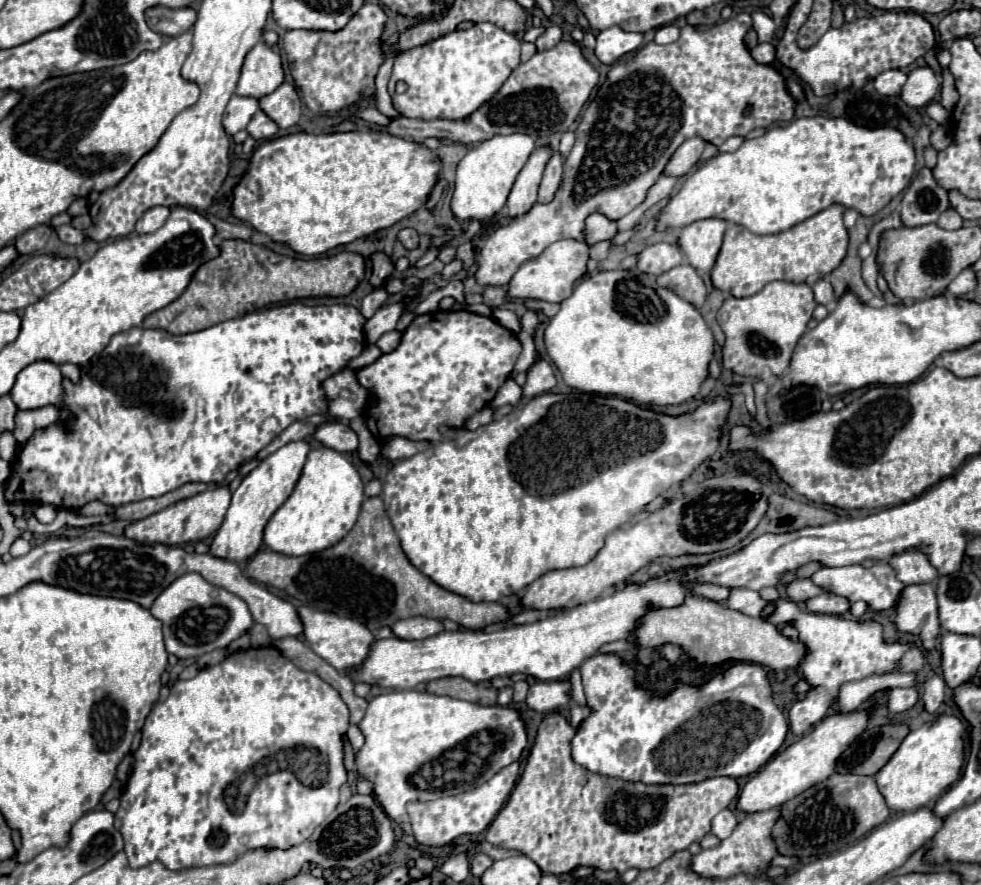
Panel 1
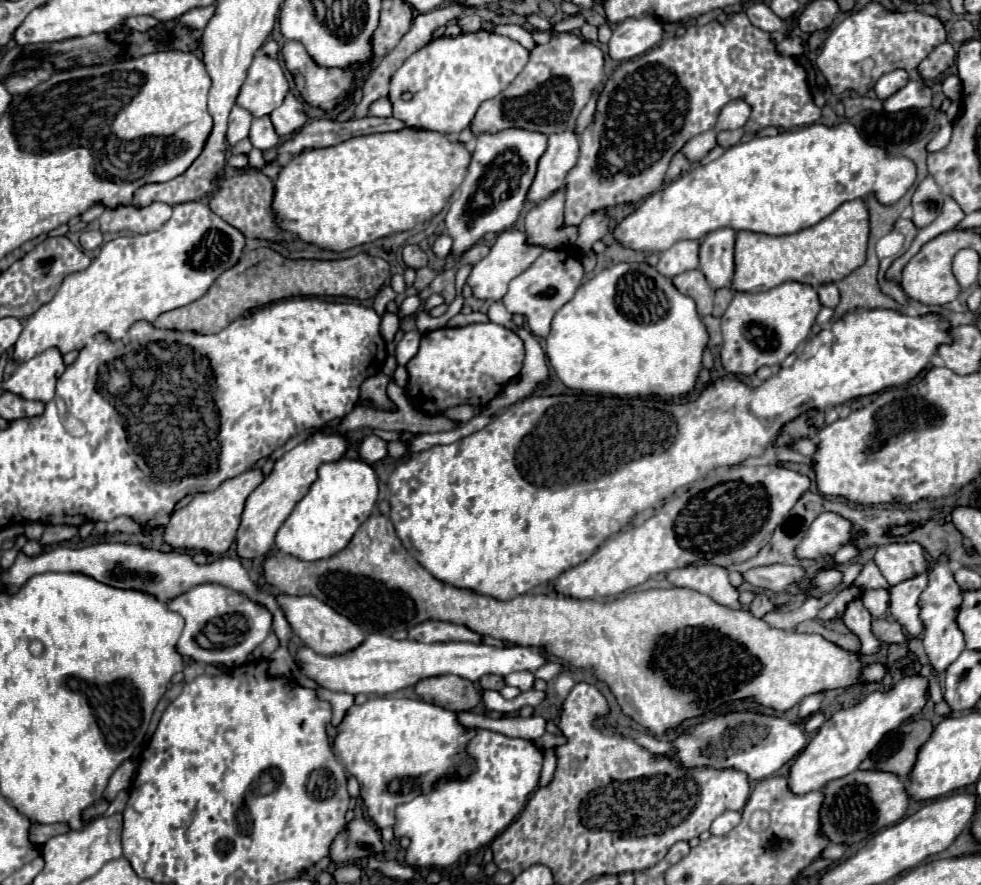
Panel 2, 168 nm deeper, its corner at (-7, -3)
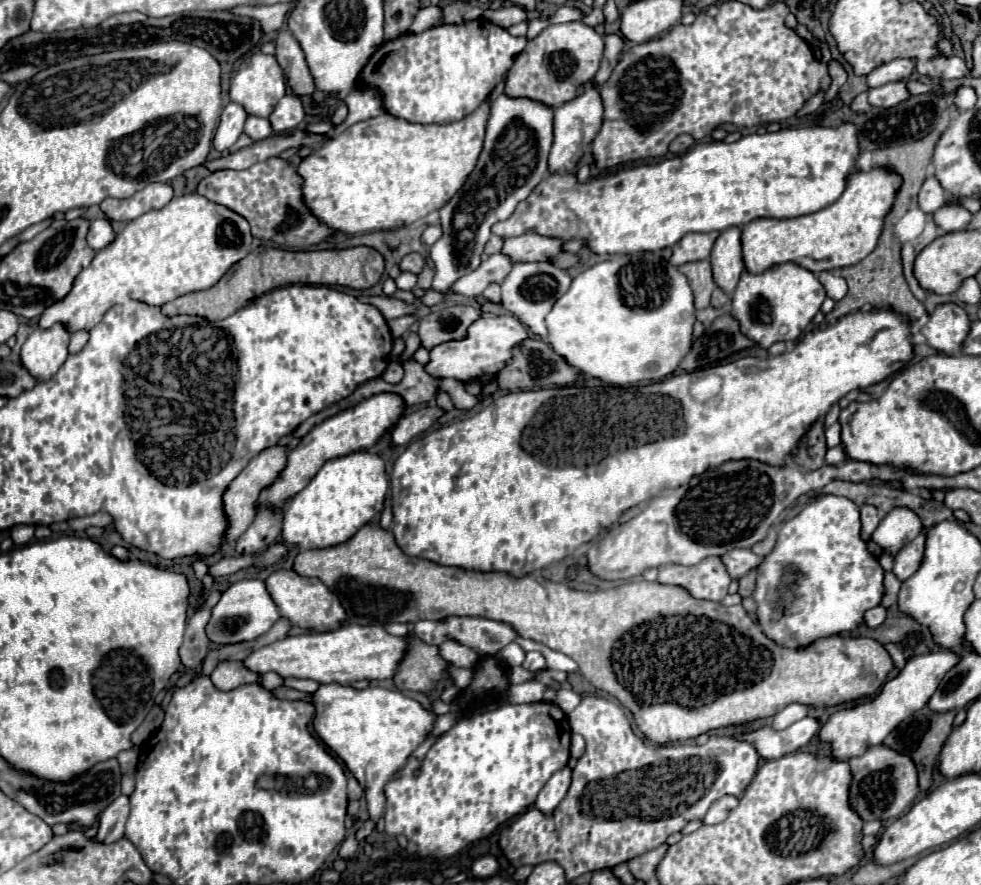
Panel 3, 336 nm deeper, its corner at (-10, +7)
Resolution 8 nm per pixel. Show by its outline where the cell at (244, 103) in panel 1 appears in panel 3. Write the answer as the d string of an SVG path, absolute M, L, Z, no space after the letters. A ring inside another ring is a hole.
M229 102L223 108L221 122L219 122L219 128L217 128L217 134L213 140L213 146L219 152L231 148L237 142L237 138L243 134L243 126L245 126L247 116L249 116L247 110L243 106L239 106L237 102Z

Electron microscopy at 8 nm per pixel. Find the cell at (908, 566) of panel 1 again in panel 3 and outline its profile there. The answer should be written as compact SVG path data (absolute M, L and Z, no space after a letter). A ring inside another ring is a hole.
M893 508L877 526L873 542L881 546L883 552L895 556L907 542L921 534L923 526L919 516L909 508Z

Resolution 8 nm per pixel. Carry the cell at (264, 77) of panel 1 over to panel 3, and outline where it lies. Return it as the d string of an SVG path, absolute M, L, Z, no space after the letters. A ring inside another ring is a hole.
M257 52L249 64L235 72L229 96L253 116L269 116L287 90L285 74L275 56Z

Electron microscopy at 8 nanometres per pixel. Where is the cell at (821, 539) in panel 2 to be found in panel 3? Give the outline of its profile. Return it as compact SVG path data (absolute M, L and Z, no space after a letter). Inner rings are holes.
M823 496L783 524L775 550L765 556L759 566L757 588L753 592L753 600L759 604L759 624L771 640L783 646L803 646L817 638L851 632L863 622L865 610L879 606L885 572L877 558L867 552L867 544L861 540L859 530L859 508L843 496Z

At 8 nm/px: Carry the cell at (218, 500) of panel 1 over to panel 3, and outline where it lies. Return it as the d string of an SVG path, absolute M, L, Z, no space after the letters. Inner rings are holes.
M273 446L273 448L267 448L263 452L259 452L243 470L241 474L231 482L231 486L227 486L227 490L223 492L223 512L225 512L225 518L227 518L227 530L225 530L225 536L223 540L225 542L233 542L237 540L247 528L249 524L253 522L255 518L255 500L261 492L261 488L269 486L277 474L283 470L285 466L285 458L287 458L287 448L281 448L281 446Z

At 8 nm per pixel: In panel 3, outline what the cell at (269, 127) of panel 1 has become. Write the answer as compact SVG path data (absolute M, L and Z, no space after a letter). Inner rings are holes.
M249 116L245 122L245 134L251 136L255 142L257 140L265 140L273 134L271 130L271 122L267 122L267 118L259 118L259 116Z

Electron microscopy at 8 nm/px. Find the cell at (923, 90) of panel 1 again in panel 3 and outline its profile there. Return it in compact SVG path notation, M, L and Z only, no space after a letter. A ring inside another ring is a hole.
M891 82L891 84L883 84L879 88L871 88L869 90L869 102L877 108L893 108L899 102L907 100L911 96L911 92L903 82Z

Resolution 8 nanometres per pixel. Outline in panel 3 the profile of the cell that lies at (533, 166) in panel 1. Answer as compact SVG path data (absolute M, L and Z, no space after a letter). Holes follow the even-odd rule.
M591 84L587 86L587 90L581 96L567 102L559 110L555 110L555 140L553 140L553 146L549 152L549 172L551 174L573 172L577 168L577 162L583 158L591 140L599 132L601 118L603 118L601 96L599 96L599 90Z

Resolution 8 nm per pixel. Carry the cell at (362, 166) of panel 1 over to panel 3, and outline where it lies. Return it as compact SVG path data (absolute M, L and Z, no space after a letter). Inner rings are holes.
M485 102L467 118L449 124L415 124L391 114L357 122L301 160L297 174L303 178L303 202L319 222L345 234L391 230L413 224L429 212L439 210L463 186L465 178L477 164L487 116L489 104Z

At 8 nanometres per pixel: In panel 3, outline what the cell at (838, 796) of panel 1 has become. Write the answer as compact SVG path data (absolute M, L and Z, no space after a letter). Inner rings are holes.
M871 746L863 756L851 758L849 766L853 774L851 794L849 794L851 808L855 810L855 814L859 814L859 818L863 818L863 822L871 822L871 820L887 822L901 816L905 810L911 808L919 792L917 770L911 758L887 746Z

